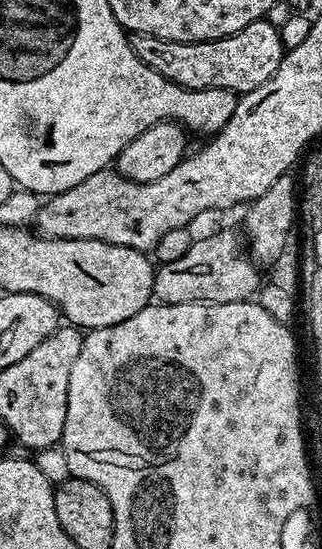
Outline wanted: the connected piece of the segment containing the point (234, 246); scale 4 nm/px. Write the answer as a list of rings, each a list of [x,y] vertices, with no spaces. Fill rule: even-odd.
[[[233,231],[194,238],[191,249],[176,261],[160,264],[153,273],[153,299],[159,303],[244,303],[262,286],[258,264],[249,258],[242,240]]]

